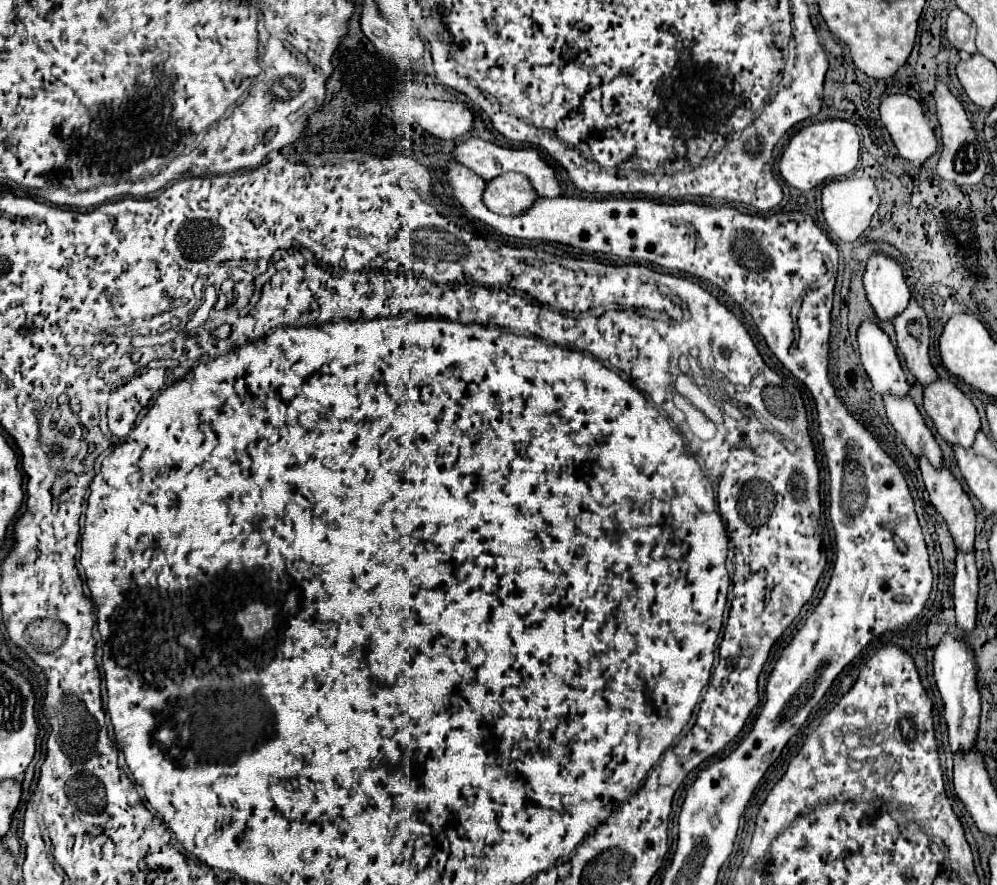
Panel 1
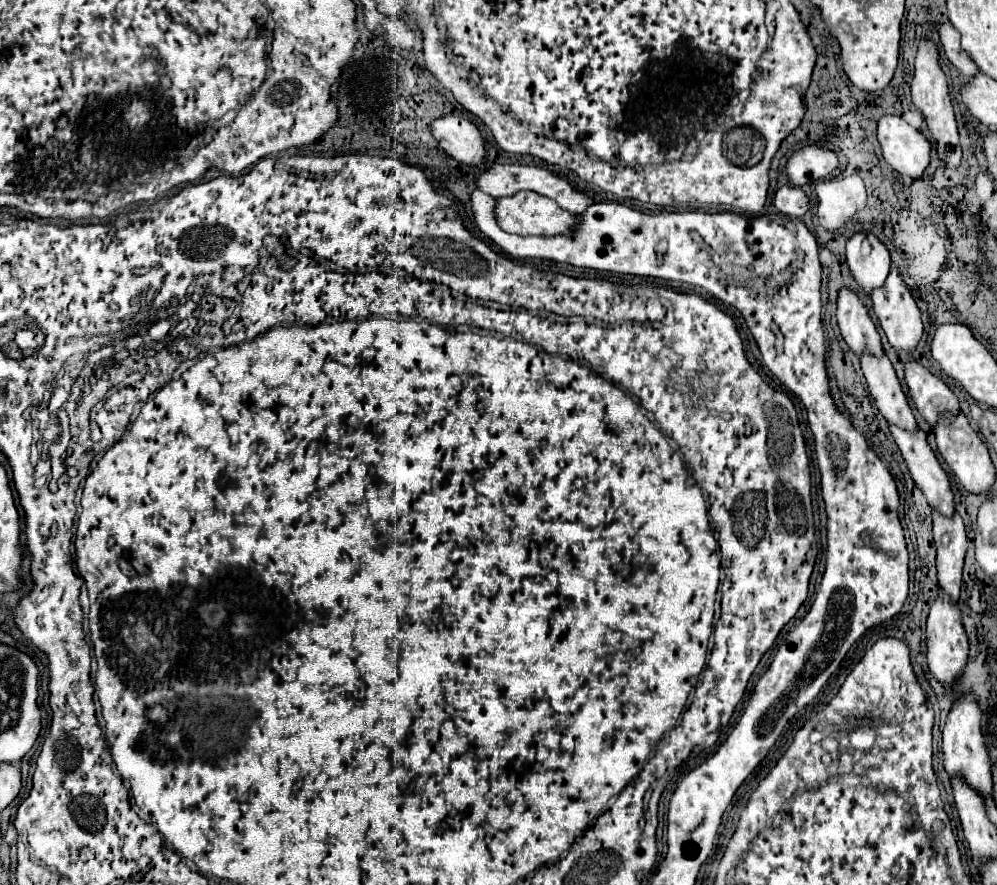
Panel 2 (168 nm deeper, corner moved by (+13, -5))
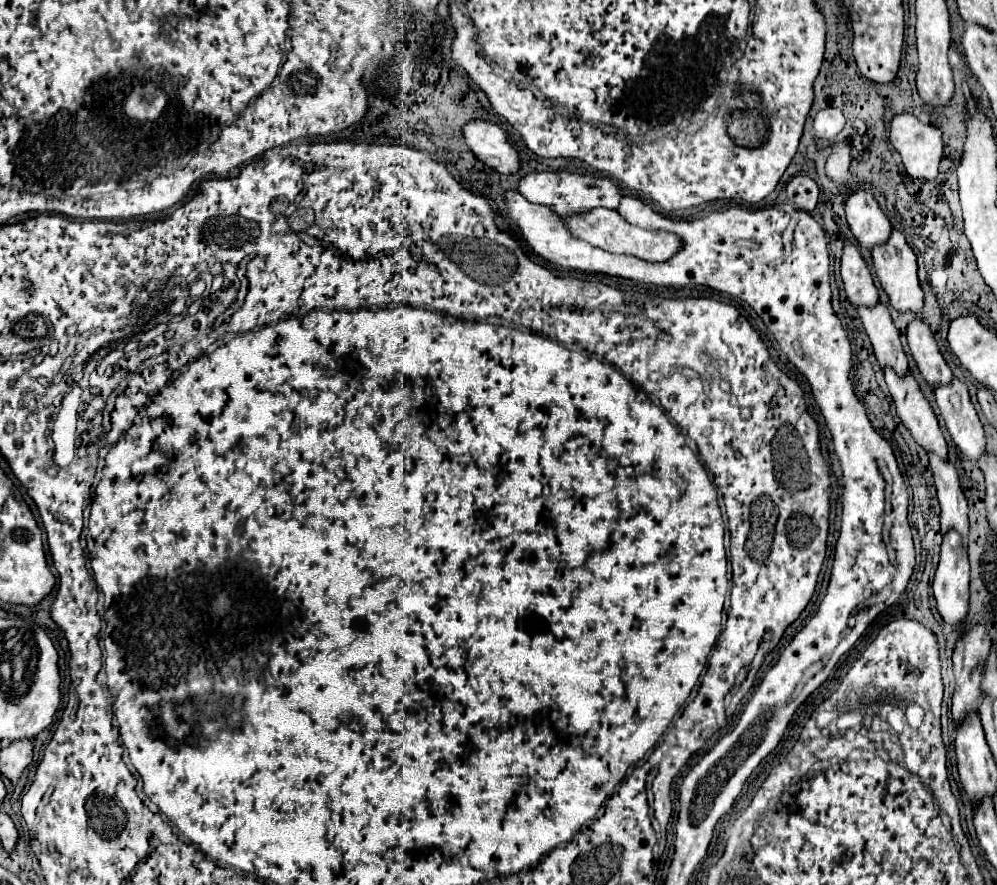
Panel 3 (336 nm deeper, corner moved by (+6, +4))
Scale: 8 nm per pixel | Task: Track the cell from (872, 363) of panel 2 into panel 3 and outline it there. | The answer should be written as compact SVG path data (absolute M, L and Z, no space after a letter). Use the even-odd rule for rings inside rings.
M877 303L873 309L859 309L859 319L869 335L869 341L873 343L875 357L881 365L881 369L893 369L899 377L905 377L909 373L907 357L903 353L899 331L895 329L891 315L883 303Z

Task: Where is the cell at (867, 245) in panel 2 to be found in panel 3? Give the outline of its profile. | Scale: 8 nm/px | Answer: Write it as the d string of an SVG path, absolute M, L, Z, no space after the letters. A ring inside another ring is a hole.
M857 191L849 195L845 201L845 213L851 233L867 251L873 251L877 245L885 245L885 241L889 241L893 227L871 191Z

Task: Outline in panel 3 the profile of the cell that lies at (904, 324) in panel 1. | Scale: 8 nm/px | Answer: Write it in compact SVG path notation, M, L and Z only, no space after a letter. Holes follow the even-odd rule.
M893 229L891 239L887 241L887 245L883 247L875 247L873 249L873 267L875 273L885 289L885 293L889 295L889 303L893 309L897 309L899 313L913 313L913 315L921 315L923 311L923 291L917 279L917 257L913 253L913 249L907 245L905 237Z

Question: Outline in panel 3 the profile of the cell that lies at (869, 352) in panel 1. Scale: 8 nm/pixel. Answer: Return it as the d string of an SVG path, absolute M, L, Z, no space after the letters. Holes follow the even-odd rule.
M845 243L841 257L841 281L847 293L847 299L855 309L873 307L879 301L877 289L873 285L871 271L863 261L859 249L851 243Z

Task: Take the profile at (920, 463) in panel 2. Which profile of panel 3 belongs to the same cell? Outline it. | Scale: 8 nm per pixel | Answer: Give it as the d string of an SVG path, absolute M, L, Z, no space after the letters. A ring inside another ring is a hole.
M885 369L885 381L893 397L897 417L909 429L913 439L927 453L937 453L937 457L943 457L947 461L947 443L939 429L937 417L929 401L923 397L913 375L909 373L905 379L899 379L891 369Z

